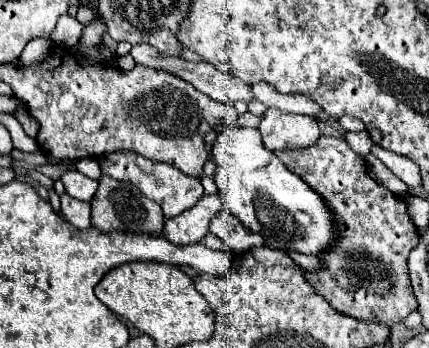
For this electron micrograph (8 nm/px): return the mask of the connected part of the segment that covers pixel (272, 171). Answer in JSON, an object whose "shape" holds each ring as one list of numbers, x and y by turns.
{"shape":[[227,126,225,130,219,132,213,148,211,148,211,156,217,164,217,187,223,204,227,208,231,208,237,218,241,220,241,224,245,224,245,228,259,232,265,238,265,246,273,248,273,250,295,250,301,254,311,254,317,256,319,252,327,250,335,238,335,230,333,230,333,214,329,212,329,208,325,208,325,202,317,196,317,192,313,192,297,174,289,172,285,168,285,164,269,150,265,150,265,146,261,144,261,136,257,128,249,128,249,126]]}

